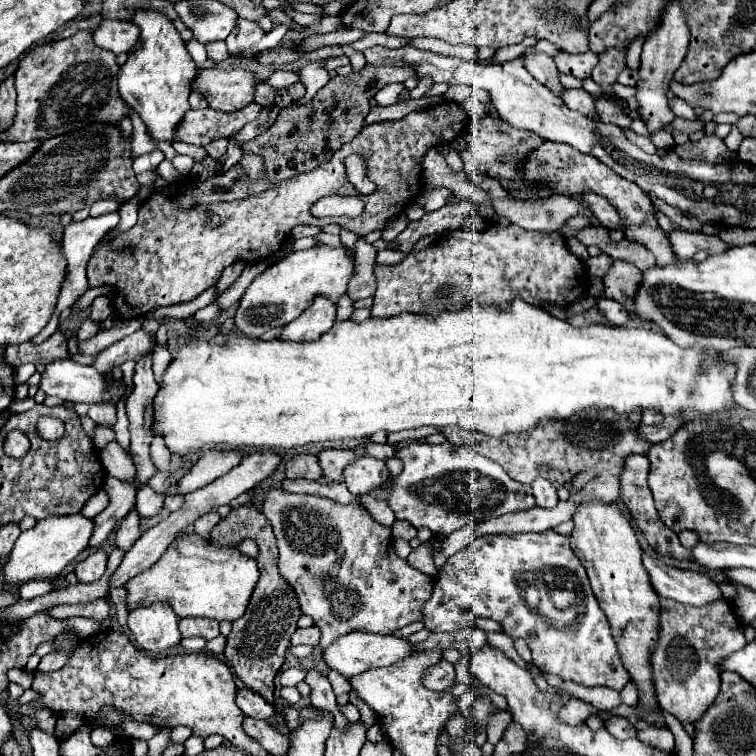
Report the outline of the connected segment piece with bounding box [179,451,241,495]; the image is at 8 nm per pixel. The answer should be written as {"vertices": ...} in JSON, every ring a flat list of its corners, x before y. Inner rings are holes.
{"vertices":[[207,451,181,479,179,479,179,495,187,495,193,489,199,489,207,485,209,481,215,481,223,473,227,473,231,467,235,467,241,461,239,453,215,453]]}

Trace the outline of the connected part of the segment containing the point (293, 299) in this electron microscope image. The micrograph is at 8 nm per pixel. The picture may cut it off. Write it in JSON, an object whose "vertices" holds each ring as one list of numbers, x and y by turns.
{"vertices":[[317,245,313,249,295,251,281,261,269,265,261,275,257,275,245,289,239,307,235,311,235,327,249,337,259,337,273,327,287,325,297,319,317,295,337,301,347,291,347,281,353,273,353,259,343,247]]}

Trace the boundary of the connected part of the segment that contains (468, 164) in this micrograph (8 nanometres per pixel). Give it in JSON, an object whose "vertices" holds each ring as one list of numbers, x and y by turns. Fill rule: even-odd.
{"vertices":[[485,115,481,121,473,121,471,127,464,134,467,142,466,150,460,155,463,159,463,171,465,173,481,173,489,177,509,177,515,179,519,177,517,173,517,163,527,157,535,147,543,143,543,139,535,133,519,131,511,125,507,125,501,117,491,117]]}

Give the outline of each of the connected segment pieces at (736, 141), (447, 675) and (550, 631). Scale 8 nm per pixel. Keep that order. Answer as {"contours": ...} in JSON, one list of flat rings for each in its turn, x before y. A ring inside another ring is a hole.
{"contours":[[[733,124,731,125,731,131,728,136,724,139,725,145,732,152,737,152,741,141,743,140,742,134,739,132,737,127]],[[441,659,437,665,423,673,423,685,431,691,447,691,455,683,455,667]],[[545,531,541,535,483,535,463,547,459,553,447,559,443,569,437,575,431,597,425,601,423,623,431,631,457,631,463,627,475,627,477,617,489,617,497,621,503,631,517,639,525,639,533,663,545,671,559,675,567,681,585,687,611,687,621,691,629,683,627,669,619,657,615,639,611,637,609,621,605,613,599,609,597,597,589,587,589,579,585,567,573,553,567,535,559,535,555,531],[561,569,579,577,585,587,587,597,587,617,583,617,579,631,559,631,551,619,535,613,527,607,525,589,529,587,527,575,529,571,553,571]]]}

